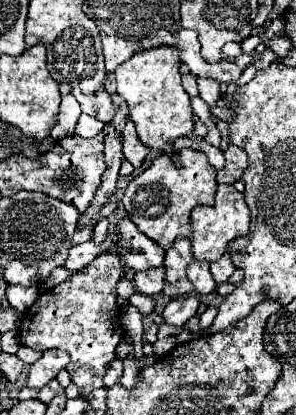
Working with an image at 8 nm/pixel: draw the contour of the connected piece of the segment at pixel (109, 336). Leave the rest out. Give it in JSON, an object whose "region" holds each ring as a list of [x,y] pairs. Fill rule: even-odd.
{"region":[[[100,254],[88,268],[86,272],[78,272],[76,276],[68,278],[66,282],[54,286],[52,290],[40,294],[40,298],[24,312],[18,336],[24,346],[30,346],[38,352],[50,350],[50,348],[60,348],[70,354],[70,362],[66,370],[72,376],[72,382],[80,388],[80,394],[90,394],[96,388],[104,388],[104,374],[114,358],[114,348],[124,336],[122,324],[120,324],[120,310],[116,306],[116,284],[124,276],[124,266],[116,254]]]}

